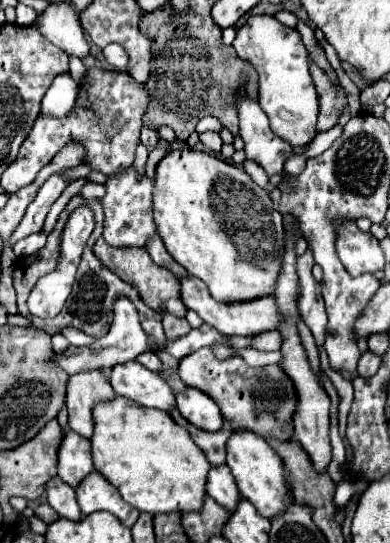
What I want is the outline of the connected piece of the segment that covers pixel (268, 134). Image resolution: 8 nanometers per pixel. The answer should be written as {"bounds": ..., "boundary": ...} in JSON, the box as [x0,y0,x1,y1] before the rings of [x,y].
{"bounds":[235,88,295,176],"boundary":[[[239,88],[235,94],[235,106],[239,114],[239,134],[245,142],[243,150],[247,158],[261,164],[269,176],[281,174],[283,162],[289,156],[295,156],[293,146],[275,136],[259,102],[249,98],[243,88]]]}

